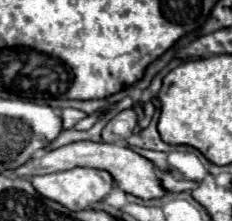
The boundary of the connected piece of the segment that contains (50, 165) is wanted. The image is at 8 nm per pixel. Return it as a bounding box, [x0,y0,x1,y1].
[18,142,168,200]

